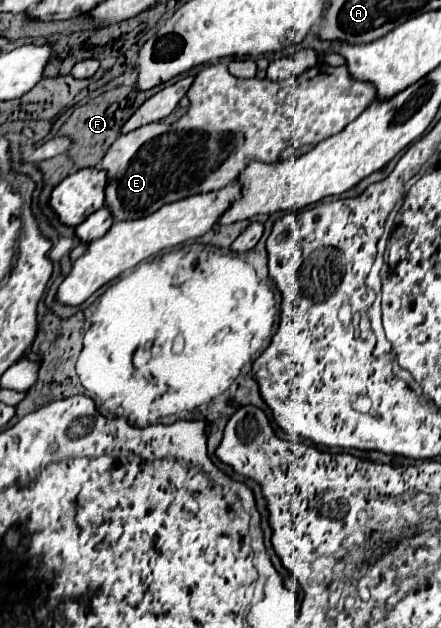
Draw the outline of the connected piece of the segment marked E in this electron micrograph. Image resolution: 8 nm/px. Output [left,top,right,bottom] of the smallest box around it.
[100,62,376,222]

